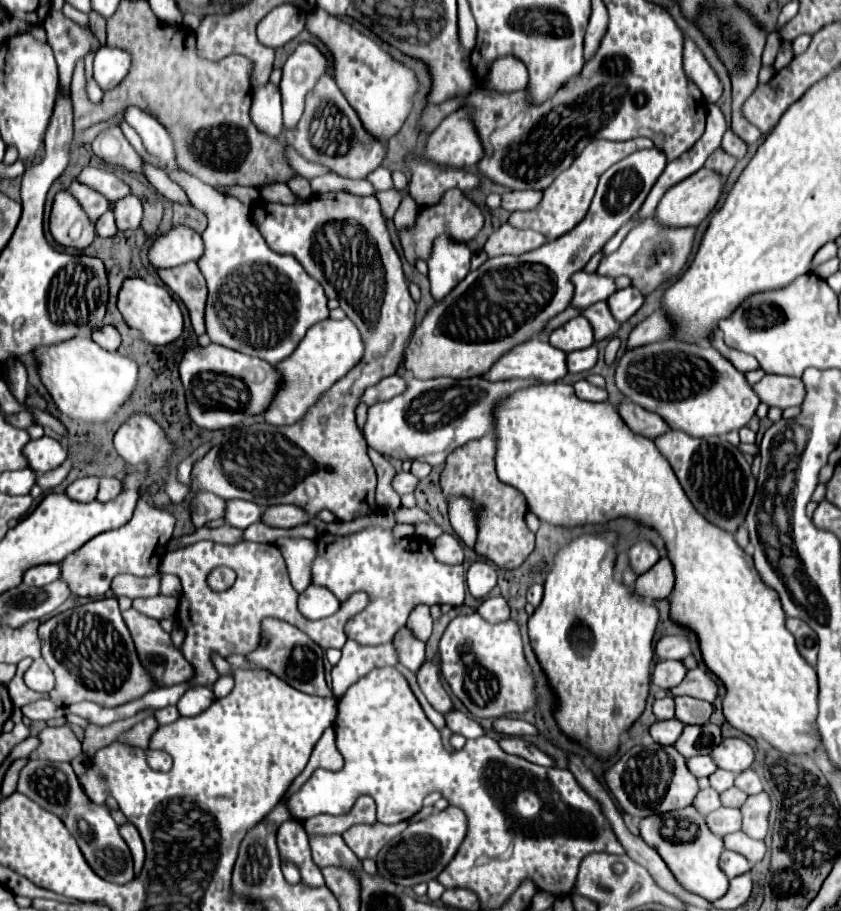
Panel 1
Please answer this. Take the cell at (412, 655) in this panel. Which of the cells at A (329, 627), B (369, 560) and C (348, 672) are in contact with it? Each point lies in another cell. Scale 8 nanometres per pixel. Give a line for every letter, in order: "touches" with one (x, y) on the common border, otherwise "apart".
A: apart
B: touches (397, 631)
C: touches (395, 651)

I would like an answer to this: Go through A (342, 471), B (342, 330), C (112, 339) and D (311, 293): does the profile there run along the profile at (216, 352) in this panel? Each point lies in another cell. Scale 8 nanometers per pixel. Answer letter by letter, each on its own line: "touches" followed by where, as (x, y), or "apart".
A: touches (231, 427)
B: touches (278, 388)
C: apart
D: touches (243, 352)

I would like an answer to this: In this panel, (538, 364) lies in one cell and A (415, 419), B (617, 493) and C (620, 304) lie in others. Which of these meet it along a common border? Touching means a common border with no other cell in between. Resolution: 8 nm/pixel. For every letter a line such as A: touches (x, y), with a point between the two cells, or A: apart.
A: touches (511, 378)
B: touches (551, 381)
C: apart

